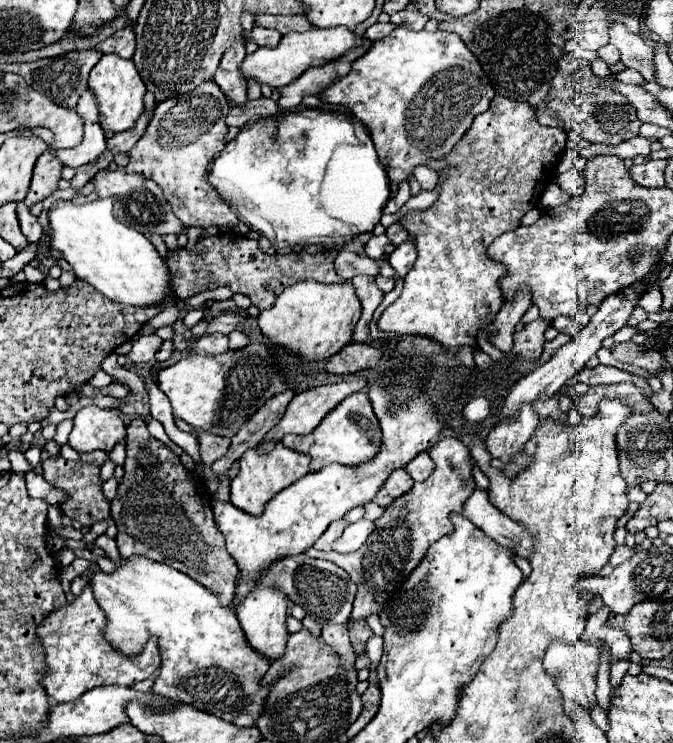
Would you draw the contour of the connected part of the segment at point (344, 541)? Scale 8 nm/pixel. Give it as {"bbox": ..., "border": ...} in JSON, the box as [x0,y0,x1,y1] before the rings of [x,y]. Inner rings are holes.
{"bbox":[333,518,375,554],"border":[[[365,518],[359,520],[359,522],[355,522],[355,524],[349,524],[345,528],[343,536],[335,542],[333,550],[335,552],[343,552],[343,554],[355,552],[355,550],[359,550],[365,544],[365,540],[369,538],[369,534],[373,530],[375,530],[375,524],[371,520],[365,520]]]}

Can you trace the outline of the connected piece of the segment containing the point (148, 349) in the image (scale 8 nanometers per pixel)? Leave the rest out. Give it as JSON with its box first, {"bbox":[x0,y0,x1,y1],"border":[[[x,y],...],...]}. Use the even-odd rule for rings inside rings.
{"bbox":[129,334,161,364],"border":[[[145,334],[145,336],[139,336],[135,342],[133,342],[133,348],[129,352],[129,360],[133,364],[141,364],[141,362],[149,362],[153,360],[155,356],[155,350],[159,350],[161,346],[161,338],[153,336],[153,334]]]}

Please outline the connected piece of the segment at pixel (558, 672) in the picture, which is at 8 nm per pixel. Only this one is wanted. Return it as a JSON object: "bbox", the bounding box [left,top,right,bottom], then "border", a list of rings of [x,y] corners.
{"bbox":[543,640,599,714],"border":[[[553,640],[547,648],[547,654],[543,658],[543,668],[549,676],[555,678],[557,690],[565,698],[565,712],[571,714],[575,706],[585,706],[591,708],[595,704],[595,676],[597,676],[597,666],[599,666],[599,654],[597,648],[585,642],[577,644],[565,644],[561,640]]]}

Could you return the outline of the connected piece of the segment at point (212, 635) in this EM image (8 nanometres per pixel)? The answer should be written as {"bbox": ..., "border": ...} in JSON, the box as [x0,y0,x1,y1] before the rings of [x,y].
{"bbox":[89,556,271,726],"border":[[[133,556],[123,560],[121,566],[113,574],[101,572],[97,566],[89,568],[93,574],[89,578],[97,604],[103,608],[107,616],[105,638],[119,648],[123,654],[139,654],[143,644],[151,638],[159,638],[161,652],[161,672],[157,682],[153,684],[153,692],[165,696],[169,700],[185,702],[197,710],[209,712],[229,724],[237,726],[255,726],[265,708],[265,696],[269,696],[269,686],[263,686],[263,674],[269,670],[271,660],[261,656],[245,638],[245,632],[235,616],[235,610],[229,606],[221,606],[213,592],[205,590],[203,584],[195,582],[187,574],[159,564],[141,556]]]}

